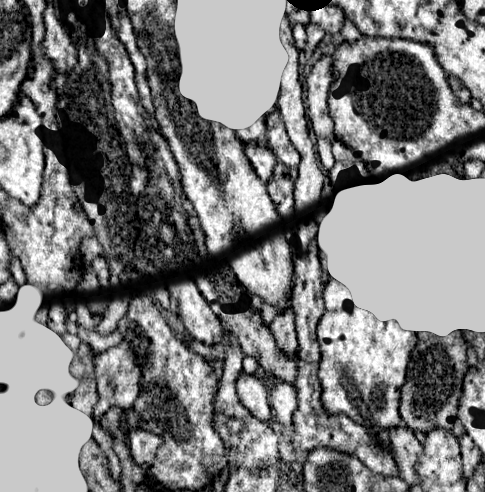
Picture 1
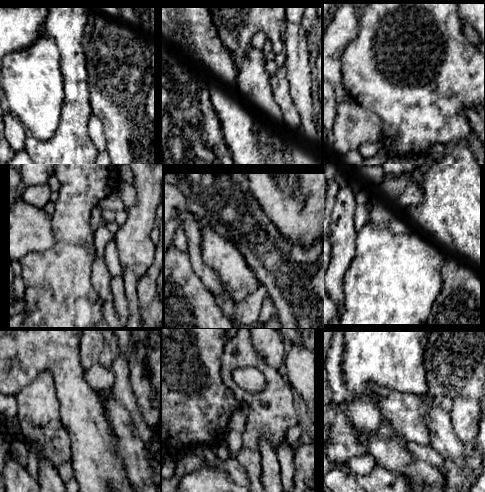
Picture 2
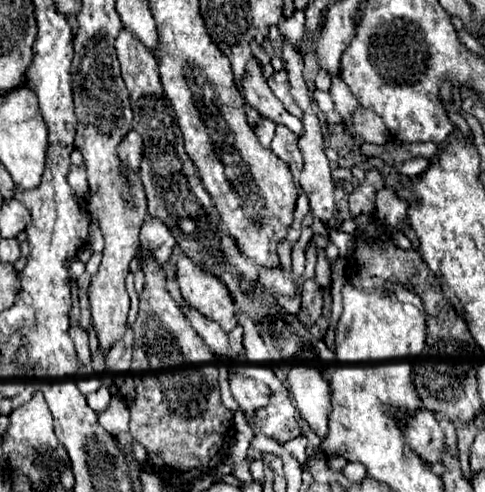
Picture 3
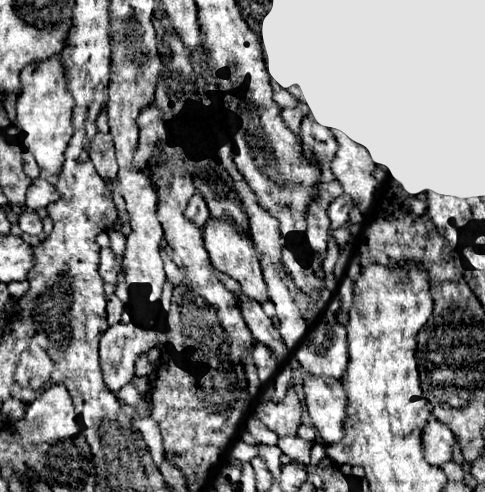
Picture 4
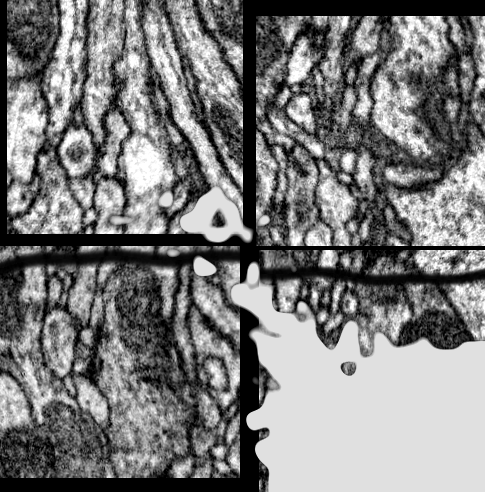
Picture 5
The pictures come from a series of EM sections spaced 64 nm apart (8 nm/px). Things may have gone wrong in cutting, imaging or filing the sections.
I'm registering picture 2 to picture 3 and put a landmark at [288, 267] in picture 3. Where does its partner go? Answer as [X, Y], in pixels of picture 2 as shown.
[315, 228]

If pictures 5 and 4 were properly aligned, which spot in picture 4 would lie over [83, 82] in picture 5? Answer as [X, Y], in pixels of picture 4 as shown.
[105, 74]

